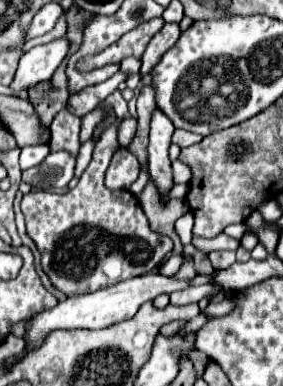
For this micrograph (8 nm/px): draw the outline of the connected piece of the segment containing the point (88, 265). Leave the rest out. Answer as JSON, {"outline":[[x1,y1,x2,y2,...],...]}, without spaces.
{"outline":[[120,119,106,127,94,147,90,165,74,189,66,193,30,191,20,203,26,217,26,233,42,255,42,269,66,297,92,293,134,275,146,275,172,251,172,239,150,229,134,193,124,189,110,191,104,185,106,167,120,147,116,139,118,123]]}

